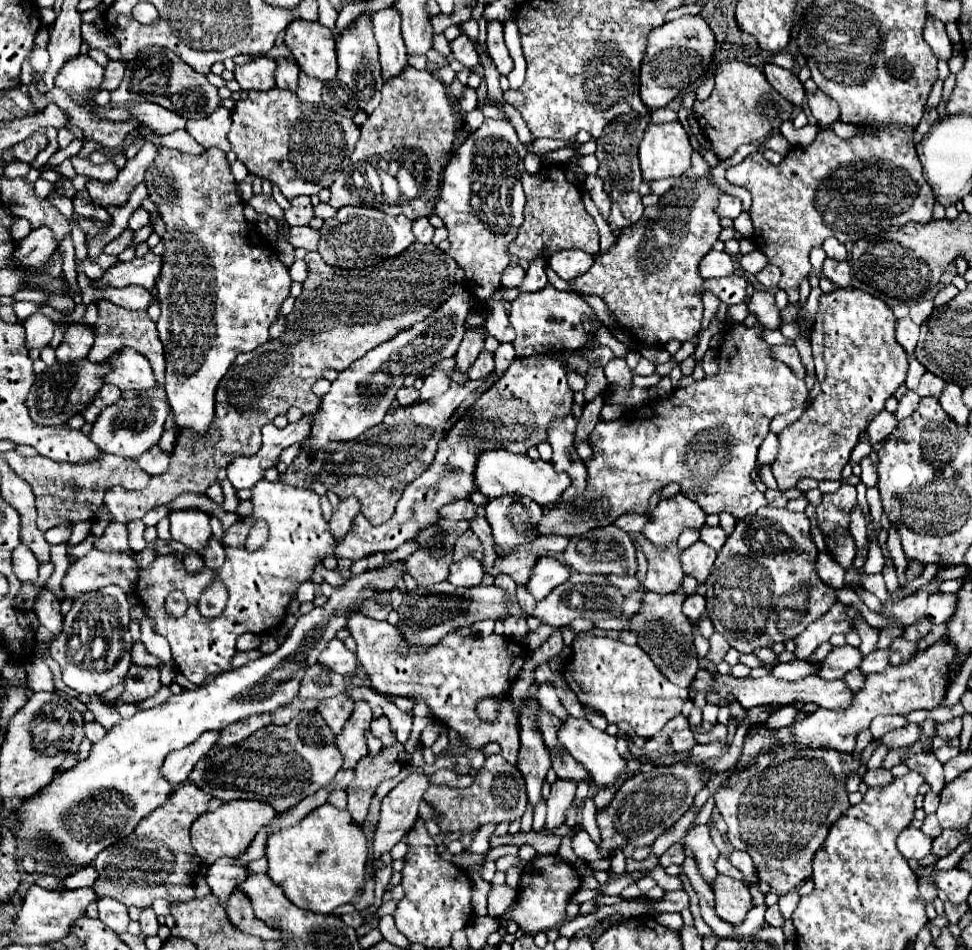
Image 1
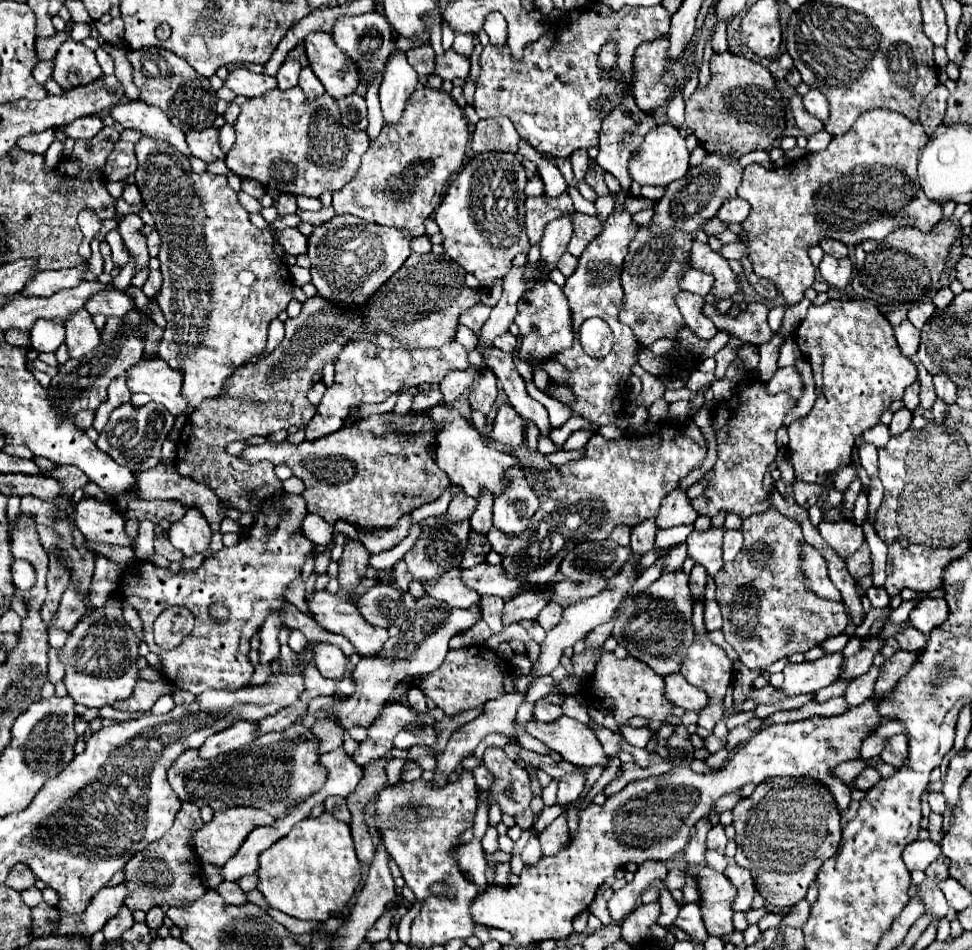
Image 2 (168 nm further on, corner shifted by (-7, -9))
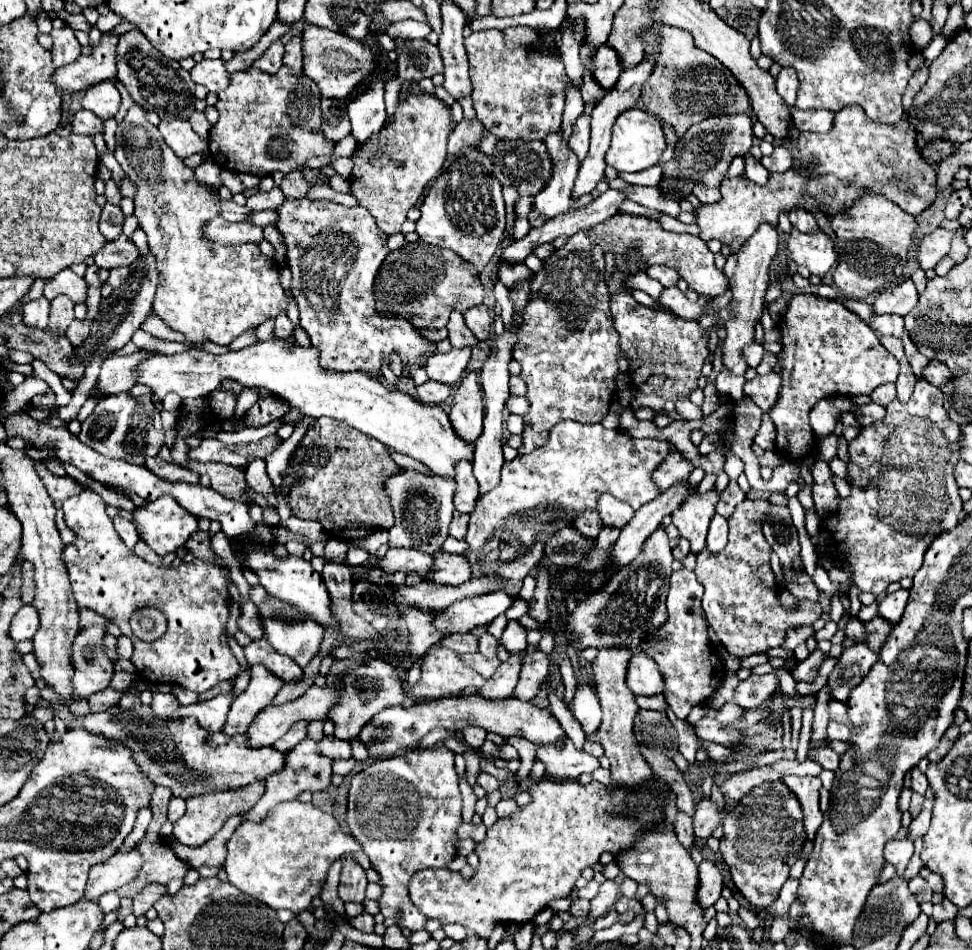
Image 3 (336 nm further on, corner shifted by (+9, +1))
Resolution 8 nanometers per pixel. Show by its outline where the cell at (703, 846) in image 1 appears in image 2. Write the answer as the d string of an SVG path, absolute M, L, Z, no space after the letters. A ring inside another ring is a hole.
M722 824L714 826L714 828L708 832L708 836L706 836L706 848L708 848L708 850L718 850L718 852L722 852L724 846L726 846L726 842L728 842L728 838L726 838L726 834L724 834L724 826L722 826Z

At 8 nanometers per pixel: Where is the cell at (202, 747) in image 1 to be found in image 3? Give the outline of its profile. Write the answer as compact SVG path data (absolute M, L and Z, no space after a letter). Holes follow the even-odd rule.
M252 664L252 678L248 688L232 702L228 712L228 722L224 726L224 734L244 734L250 722L256 718L260 710L264 710L278 690L284 686L282 678L270 674L264 666Z

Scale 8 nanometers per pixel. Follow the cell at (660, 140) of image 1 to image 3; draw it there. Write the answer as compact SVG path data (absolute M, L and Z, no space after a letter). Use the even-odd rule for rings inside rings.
M632 108L620 114L620 118L616 118L616 126L612 126L612 144L606 152L606 164L616 172L640 172L658 164L664 148L666 140L660 122L646 110Z

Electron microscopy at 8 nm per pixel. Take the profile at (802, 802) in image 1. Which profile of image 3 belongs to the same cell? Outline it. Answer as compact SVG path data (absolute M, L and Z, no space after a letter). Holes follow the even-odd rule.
M766 782L746 794L724 818L724 838L720 840L720 854L730 868L732 882L738 892L754 906L768 908L788 880L790 866L806 842L802 810L796 796L784 782ZM780 838L792 838L790 844Z

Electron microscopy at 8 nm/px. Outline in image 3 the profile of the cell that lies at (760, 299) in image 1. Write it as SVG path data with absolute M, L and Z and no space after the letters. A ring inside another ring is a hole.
M676 286L664 288L660 298L656 300L656 306L662 308L662 310L672 312L674 316L684 318L684 320L698 320L702 316L702 312L714 314L710 308L700 308L696 302L690 302Z

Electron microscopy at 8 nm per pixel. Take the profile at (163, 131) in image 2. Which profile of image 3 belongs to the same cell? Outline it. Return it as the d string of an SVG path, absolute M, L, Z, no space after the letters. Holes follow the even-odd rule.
M100 82L98 86L90 86L82 96L82 108L92 110L98 118L108 120L114 118L120 106L120 94L114 82Z

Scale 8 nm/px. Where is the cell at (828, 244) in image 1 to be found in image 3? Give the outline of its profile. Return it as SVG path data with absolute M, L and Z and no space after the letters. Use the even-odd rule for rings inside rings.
M790 210L790 222L792 222L792 226L796 226L802 232L816 232L818 230L814 216L806 210Z

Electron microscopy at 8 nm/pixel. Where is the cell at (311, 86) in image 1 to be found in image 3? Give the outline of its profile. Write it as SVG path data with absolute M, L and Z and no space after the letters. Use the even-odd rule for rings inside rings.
M296 34L296 36L286 44L284 64L290 66L294 72L302 72L302 34Z

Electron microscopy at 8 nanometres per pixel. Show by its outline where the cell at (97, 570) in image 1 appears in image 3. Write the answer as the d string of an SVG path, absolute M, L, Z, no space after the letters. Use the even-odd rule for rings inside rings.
M22 606L22 608L16 612L16 616L12 618L8 636L14 638L14 642L30 640L30 638L36 634L38 624L40 624L40 618L36 616L36 610L34 610L32 606Z

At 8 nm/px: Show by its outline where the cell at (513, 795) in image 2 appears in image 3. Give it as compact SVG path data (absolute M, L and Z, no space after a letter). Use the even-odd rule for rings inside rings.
M476 726L464 728L462 732L464 732L464 740L466 740L466 744L470 748L480 748L484 744L484 740L486 740L486 730L480 730Z

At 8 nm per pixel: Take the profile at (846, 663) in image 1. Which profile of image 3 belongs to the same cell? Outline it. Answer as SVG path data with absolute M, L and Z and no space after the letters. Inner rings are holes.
M752 674L748 680L742 680L738 684L734 692L734 702L744 710L754 710L776 690L778 690L778 678L774 674L764 674L764 676Z

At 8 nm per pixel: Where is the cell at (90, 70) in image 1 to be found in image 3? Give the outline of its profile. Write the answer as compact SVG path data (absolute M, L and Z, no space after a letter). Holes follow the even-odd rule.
M70 26L60 28L60 30L52 30L50 36L54 38L52 62L54 62L56 68L66 66L80 56L80 44L78 44L78 40L74 36L74 30Z

